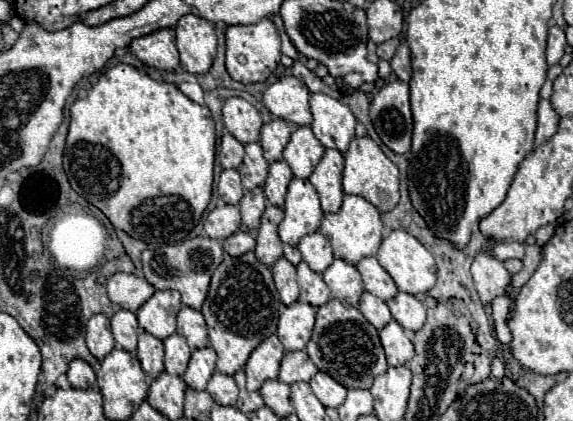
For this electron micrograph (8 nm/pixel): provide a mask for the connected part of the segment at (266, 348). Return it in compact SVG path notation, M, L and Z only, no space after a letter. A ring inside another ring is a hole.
M273 334L267 340L263 340L249 356L245 364L245 374L247 374L247 390L259 390L261 384L269 378L277 378L279 374L279 362L285 354L283 344L279 338Z

